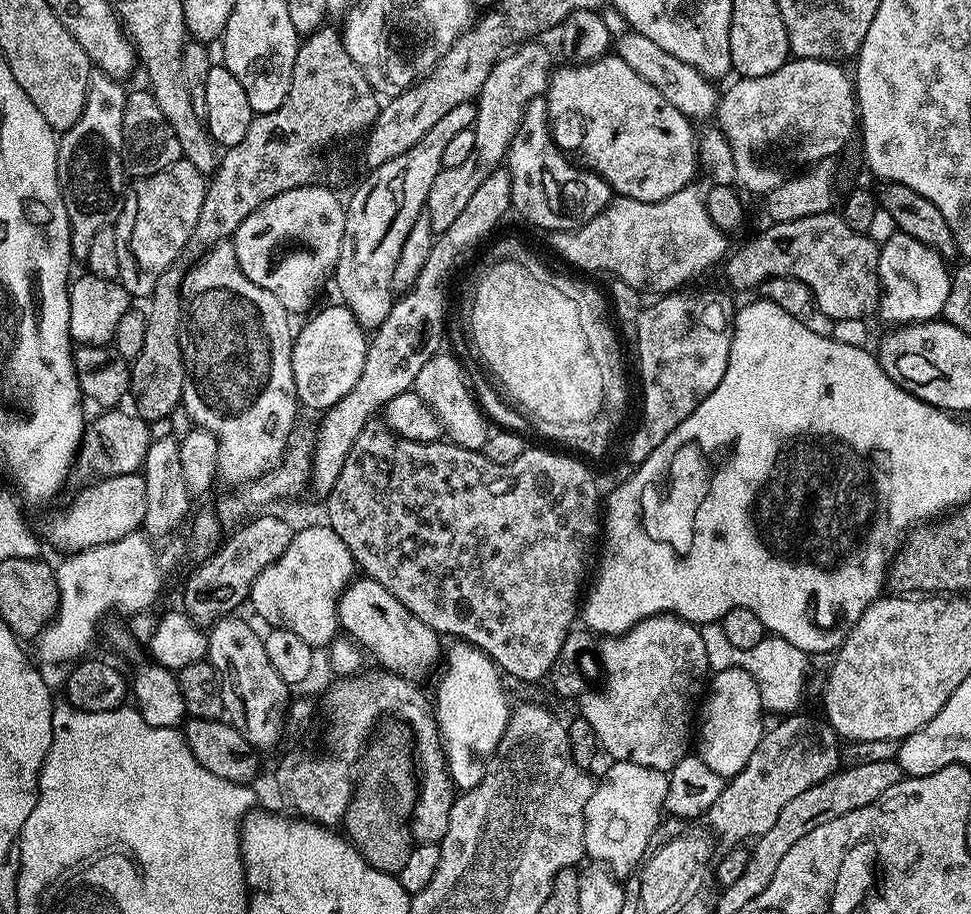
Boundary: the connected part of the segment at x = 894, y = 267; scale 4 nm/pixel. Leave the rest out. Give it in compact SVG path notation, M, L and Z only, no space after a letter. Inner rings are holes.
M897 231L884 244L879 245L880 296L878 316L888 326L918 324L925 320L935 320L946 306L946 294L950 294L952 277L947 268L945 257L939 256L934 249L910 238L910 234Z

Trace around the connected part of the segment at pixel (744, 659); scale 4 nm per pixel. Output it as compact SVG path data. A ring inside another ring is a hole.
M719 623L703 625L700 637L702 646L706 648L709 669L721 672L727 668L745 668L758 686L765 711L790 714L799 709L797 707L804 687L808 684L809 653L798 650L798 646L790 646L790 642L771 634L765 635L764 640L754 646L754 650L734 650L734 646L726 642L726 634L722 634Z

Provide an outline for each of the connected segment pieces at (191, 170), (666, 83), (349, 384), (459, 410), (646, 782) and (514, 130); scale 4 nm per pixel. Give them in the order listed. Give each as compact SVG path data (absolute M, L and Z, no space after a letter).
M181 159L158 174L131 181L132 189L122 200L114 227L118 238L118 280L132 298L151 297L156 279L173 267L184 247L192 244L198 214L206 198L206 176L189 160Z
M628 30L625 36L615 41L614 48L618 55L622 58L622 62L626 62L626 66L630 66L630 70L634 70L634 74L638 74L642 78L646 78L646 82L650 82L650 86L654 86L658 90L658 94L662 94L662 98L666 98L666 102L670 102L670 106L674 106L674 110L678 110L684 116L693 122L699 122L709 116L715 117L718 105L718 88L716 88L711 79L702 75L694 66L690 66L686 62L682 62L682 58L676 58L674 54L666 54L666 50L662 50L662 46L650 42L650 38L646 38L642 34Z
M335 302L312 317L295 333L292 341L292 373L296 399L308 408L333 408L358 382L366 362L369 337L358 318L340 302Z
M441 350L422 366L418 373L414 390L425 400L440 420L440 426L445 437L459 448L483 449L490 435L490 424L481 411L473 389L464 381L464 368L451 356L447 350Z
M617 760L609 763L609 765L609 768L604 772L604 777L601 780L599 777L594 794L590 794L590 802L586 802L586 810L584 811L584 851L589 857L593 856L596 859L593 861L599 862L603 867L607 868L613 876L625 878L624 876L630 875L629 877L631 877L639 869L642 861L649 855L650 849L653 847L652 835L655 834L656 827L660 824L660 812L665 811L664 803L666 802L666 790L668 789L668 773L659 772L650 766L638 766L634 762L626 762L625 760Z
M524 42L519 46L513 47L511 51L500 57L500 61L496 63L490 70L490 78L486 78L486 82L482 82L482 90L476 97L474 103L476 105L476 122L472 125L474 130L474 150L470 150L470 158L466 158L466 162L462 162L462 166L450 166L440 169L438 178L434 178L434 186L430 186L430 194L426 205L426 214L430 218L430 226L433 233L439 234L450 230L450 225L454 223L454 218L458 218L458 214L462 214L462 209L466 206L466 202L470 202L474 190L478 190L479 184L486 178L490 178L490 174L494 169L501 167L505 163L508 147L517 139L518 133L521 131L522 125L525 123L524 111L528 108L531 100L536 100L545 95L550 83L550 73L553 71L552 56L540 44L530 44L534 42Z

